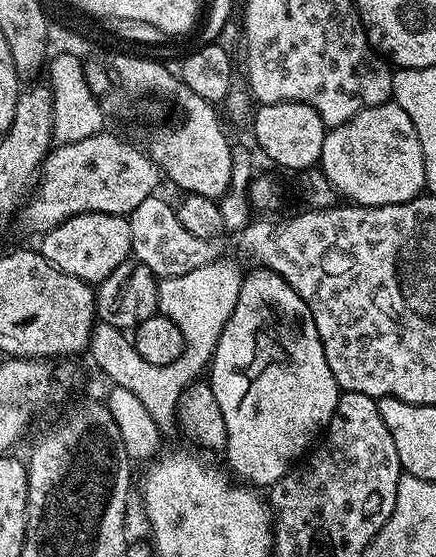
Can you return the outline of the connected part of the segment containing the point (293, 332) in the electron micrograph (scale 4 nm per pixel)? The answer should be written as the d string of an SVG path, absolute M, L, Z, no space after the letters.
M258 268L242 276L235 311L231 311L223 331L251 331L249 335L253 343L253 333L257 331L255 335L259 335L263 331L265 335L267 325L267 337L275 337L279 349L283 343L287 343L285 369L273 369L273 405L267 409L267 403L263 405L261 401L259 417L253 417L245 413L245 409L237 409L243 397L243 391L239 387L219 387L219 377L211 377L211 384L226 423L223 455L229 460L230 471L235 476L250 481L245 482L250 486L268 487L289 472L294 462L304 458L318 440L337 406L339 386L325 358L315 319L305 300L275 270Z

